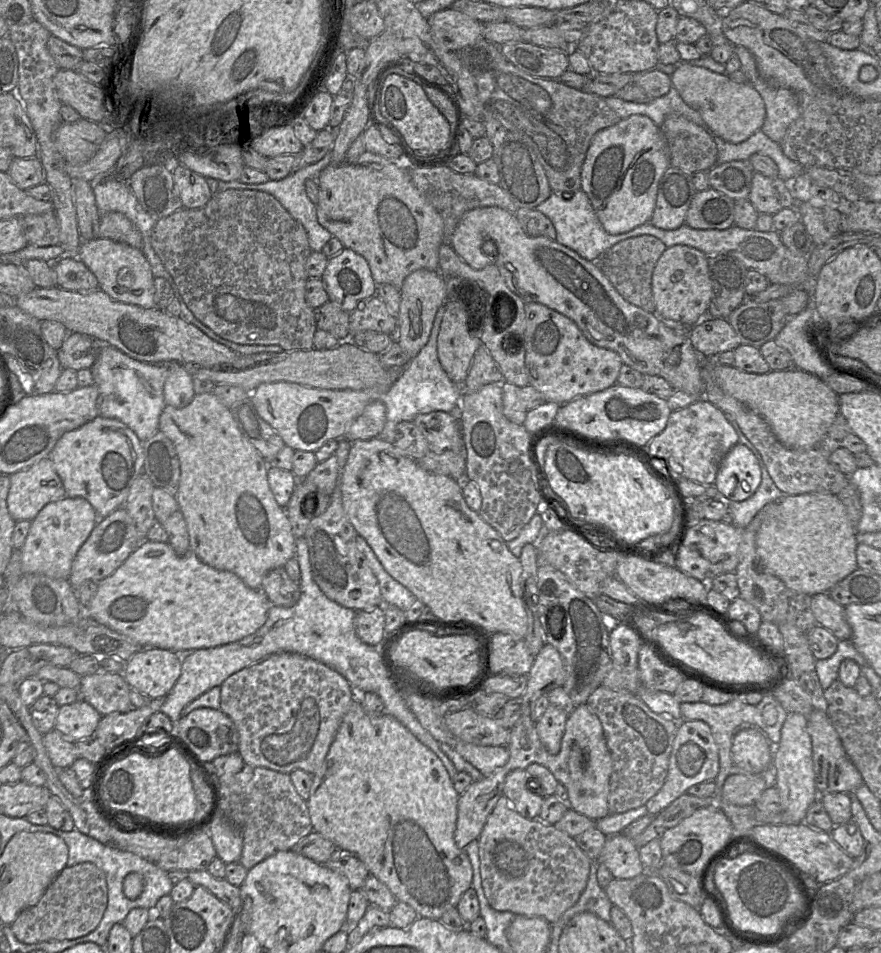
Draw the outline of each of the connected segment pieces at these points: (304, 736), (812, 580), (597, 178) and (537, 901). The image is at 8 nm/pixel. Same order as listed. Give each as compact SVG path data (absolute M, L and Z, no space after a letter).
M292 652L272 654L259 663L234 673L228 677L220 687L221 711L231 718L235 724L239 735L238 752L243 758L244 763L287 774L300 769L314 775L320 769L353 697L350 683L337 671L311 657Z
M806 493L785 495L767 504L743 530L739 547L739 562L735 570L740 597L760 612L762 621L792 623L808 634L819 625L811 610L811 598L818 593L828 593L838 582L858 569L856 548L858 532L837 495Z
M632 115L598 131L591 140L581 169L581 188L607 233L618 235L648 223L657 199L659 182L670 166L669 148L660 129L645 115Z
M503 795L489 815L478 838L480 876L486 899L492 909L526 917L541 917L549 923L558 921L586 888L592 860L577 846L574 838L543 823L519 815Z

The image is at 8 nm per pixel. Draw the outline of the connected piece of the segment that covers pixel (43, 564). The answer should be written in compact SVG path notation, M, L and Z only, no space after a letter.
M65 496L45 505L31 521L25 542L19 549L23 572L67 580L77 551L97 522L96 511L82 497Z

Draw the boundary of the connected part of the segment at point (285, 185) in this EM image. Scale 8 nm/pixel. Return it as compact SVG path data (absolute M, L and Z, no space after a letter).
M331 151L328 152L320 161L304 166L303 168L297 170L296 172L290 174L289 176L281 180L269 180L260 184L245 184L237 181L224 182L221 180L216 180L213 178L206 178L206 182L209 186L209 189L213 194L219 193L222 191L235 189L235 190L256 190L263 191L274 196L280 204L289 212L289 214L304 227L308 243L311 251L320 252L322 251L323 246L332 238L332 234L322 227L317 219L316 205L311 202L307 196L305 190L305 181L307 179L317 180L320 173L331 163Z

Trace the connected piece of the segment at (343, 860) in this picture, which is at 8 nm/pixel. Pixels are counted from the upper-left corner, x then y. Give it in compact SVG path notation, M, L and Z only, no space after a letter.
M336 849L323 865L346 876L352 891L360 890L370 875L365 864L355 854L343 849Z

